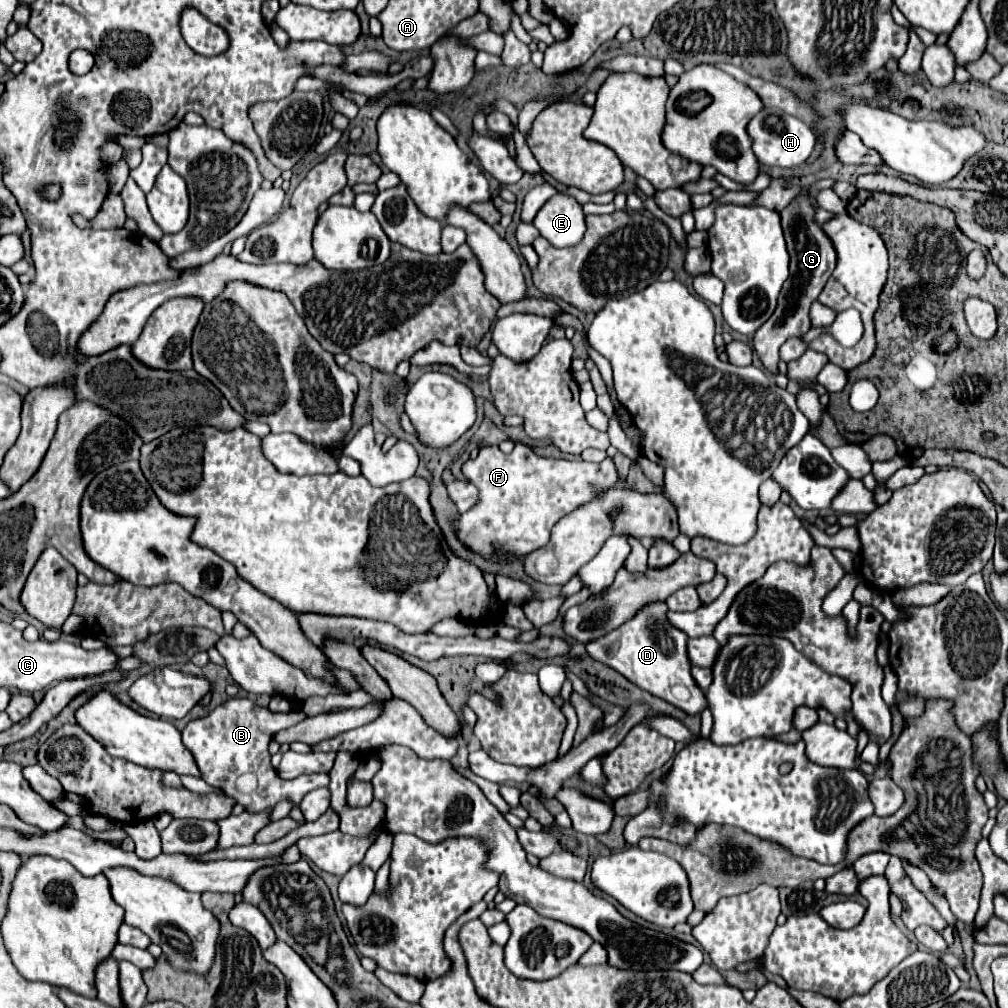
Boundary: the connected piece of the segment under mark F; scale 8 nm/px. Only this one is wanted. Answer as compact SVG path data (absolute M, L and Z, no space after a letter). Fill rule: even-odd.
M521 441L505 455L499 447L483 447L475 459L463 463L465 477L477 485L479 503L455 519L457 539L471 551L485 559L523 557L549 541L553 525L577 507L593 501L605 489L615 487L617 469L607 457L603 463L571 461L571 459L545 459L533 453Z

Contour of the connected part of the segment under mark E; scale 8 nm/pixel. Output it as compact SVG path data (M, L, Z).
M557 193L539 209L533 225L551 245L571 247L583 239L585 215L573 197Z

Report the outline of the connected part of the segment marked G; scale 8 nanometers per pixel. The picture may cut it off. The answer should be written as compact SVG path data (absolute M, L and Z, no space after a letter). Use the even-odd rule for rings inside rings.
M797 199L791 203L787 209L781 211L781 225L785 231L785 241L787 241L787 251L791 255L791 265L789 265L789 277L783 283L783 289L779 293L777 309L775 313L757 329L753 335L753 347L767 371L773 375L779 373L779 349L781 345L791 339L791 337L801 337L803 333L809 331L809 309L811 303L817 299L819 291L831 277L835 269L835 249L831 247L831 241L827 241L827 235L823 235L821 225L813 221L813 209L807 203L807 199Z

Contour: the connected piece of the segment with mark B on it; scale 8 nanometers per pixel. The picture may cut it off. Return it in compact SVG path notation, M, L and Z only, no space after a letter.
M233 697L215 707L207 717L187 723L183 729L183 745L193 753L201 779L211 787L217 787L235 797L237 803L247 807L247 811L255 813L273 807L281 799L291 799L295 805L299 805L299 799L303 799L307 791L315 787L327 787L329 775L303 774L292 780L284 780L273 769L267 747L277 731L301 723L305 717L307 715L301 709L291 713L271 713L269 709L255 705L251 699Z

